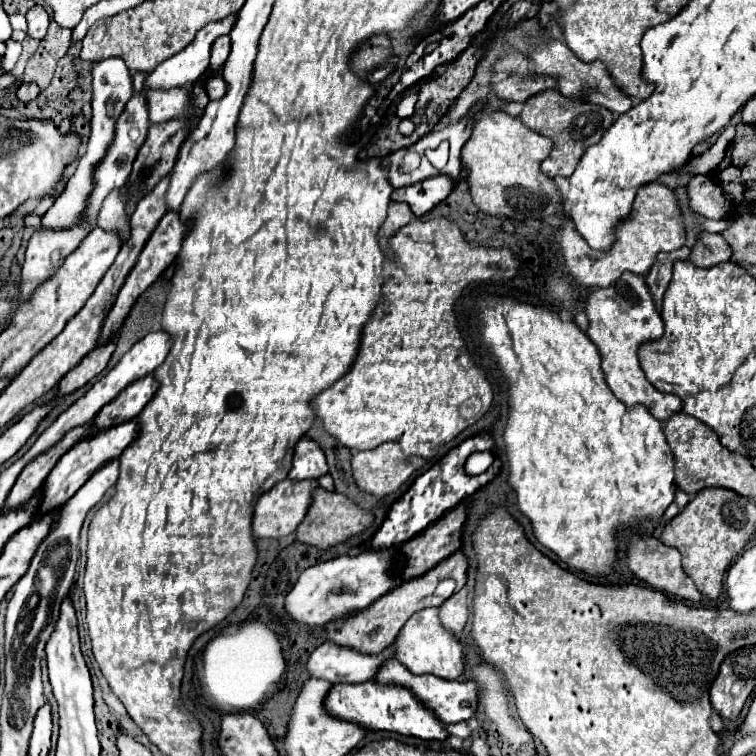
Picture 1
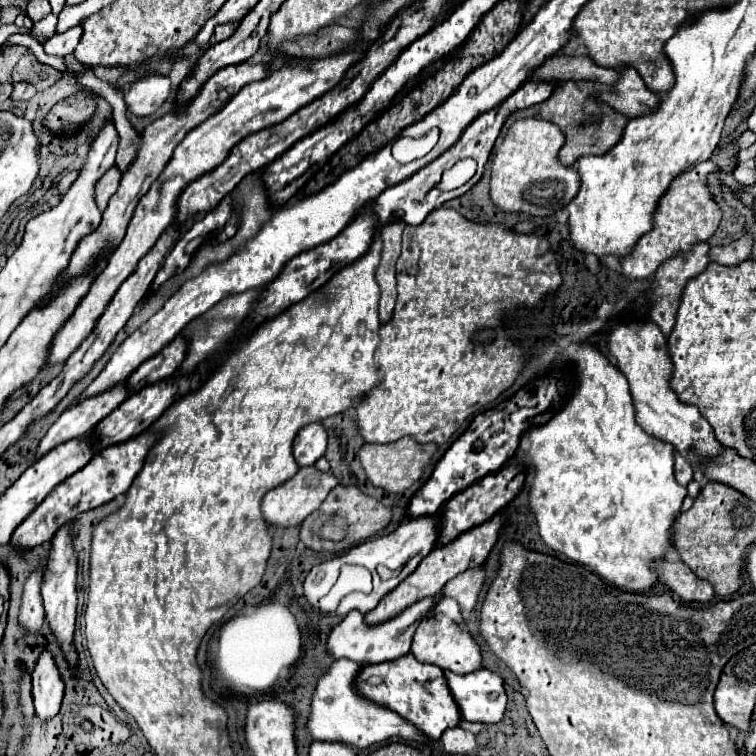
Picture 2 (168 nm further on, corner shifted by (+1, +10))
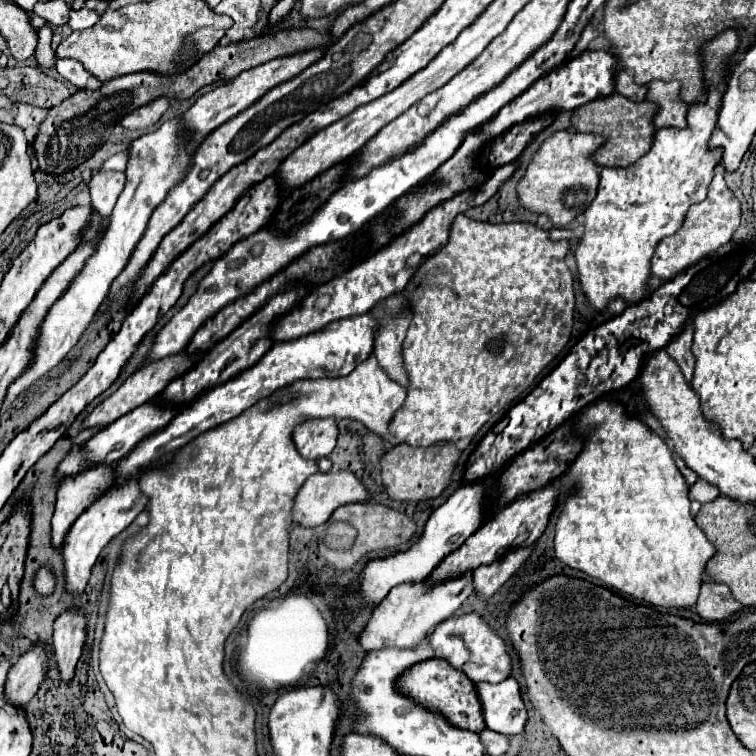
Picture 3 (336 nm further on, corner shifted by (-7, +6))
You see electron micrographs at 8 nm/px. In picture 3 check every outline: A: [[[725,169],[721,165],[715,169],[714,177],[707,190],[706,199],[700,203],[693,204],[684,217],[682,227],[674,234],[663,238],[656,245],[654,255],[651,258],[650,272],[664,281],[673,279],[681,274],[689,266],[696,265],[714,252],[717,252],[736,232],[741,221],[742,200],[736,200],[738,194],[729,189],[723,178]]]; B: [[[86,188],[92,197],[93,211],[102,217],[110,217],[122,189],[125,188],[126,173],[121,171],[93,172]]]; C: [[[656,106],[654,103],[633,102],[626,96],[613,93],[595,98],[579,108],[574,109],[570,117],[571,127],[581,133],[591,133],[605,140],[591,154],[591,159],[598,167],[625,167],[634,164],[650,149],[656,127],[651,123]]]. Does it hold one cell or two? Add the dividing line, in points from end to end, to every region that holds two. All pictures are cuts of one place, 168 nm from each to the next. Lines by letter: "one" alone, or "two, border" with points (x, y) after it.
A: one
B: one
C: one

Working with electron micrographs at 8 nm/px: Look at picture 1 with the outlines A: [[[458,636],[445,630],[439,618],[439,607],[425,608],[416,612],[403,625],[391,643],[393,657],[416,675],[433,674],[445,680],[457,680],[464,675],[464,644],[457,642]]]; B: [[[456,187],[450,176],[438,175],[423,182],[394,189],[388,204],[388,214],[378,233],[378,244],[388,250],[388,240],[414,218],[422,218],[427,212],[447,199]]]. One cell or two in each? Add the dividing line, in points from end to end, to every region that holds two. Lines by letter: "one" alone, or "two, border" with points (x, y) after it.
A: one
B: two, border (391, 199), (403, 201), (410, 209), (413, 218)

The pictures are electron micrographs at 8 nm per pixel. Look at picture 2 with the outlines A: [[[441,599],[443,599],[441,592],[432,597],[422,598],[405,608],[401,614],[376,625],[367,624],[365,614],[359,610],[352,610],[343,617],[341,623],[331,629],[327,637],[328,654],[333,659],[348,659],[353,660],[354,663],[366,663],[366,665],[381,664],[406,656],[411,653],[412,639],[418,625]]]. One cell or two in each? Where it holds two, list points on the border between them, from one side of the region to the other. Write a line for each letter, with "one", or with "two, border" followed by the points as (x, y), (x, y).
A: one

